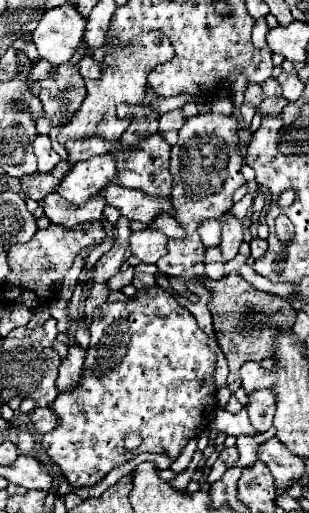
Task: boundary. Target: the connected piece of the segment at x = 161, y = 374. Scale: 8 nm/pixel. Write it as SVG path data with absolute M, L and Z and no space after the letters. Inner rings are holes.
M161 287L139 289L135 301L105 303L95 309L91 323L91 343L85 355L79 385L63 391L53 401L51 409L57 415L57 427L43 435L41 449L57 463L71 487L91 487L101 481L111 469L133 459L141 451L165 453L175 461L191 439L215 417L215 353L207 345L207 333L197 325L197 319L181 307L173 295ZM137 433L143 443L137 449L125 449L125 435Z

